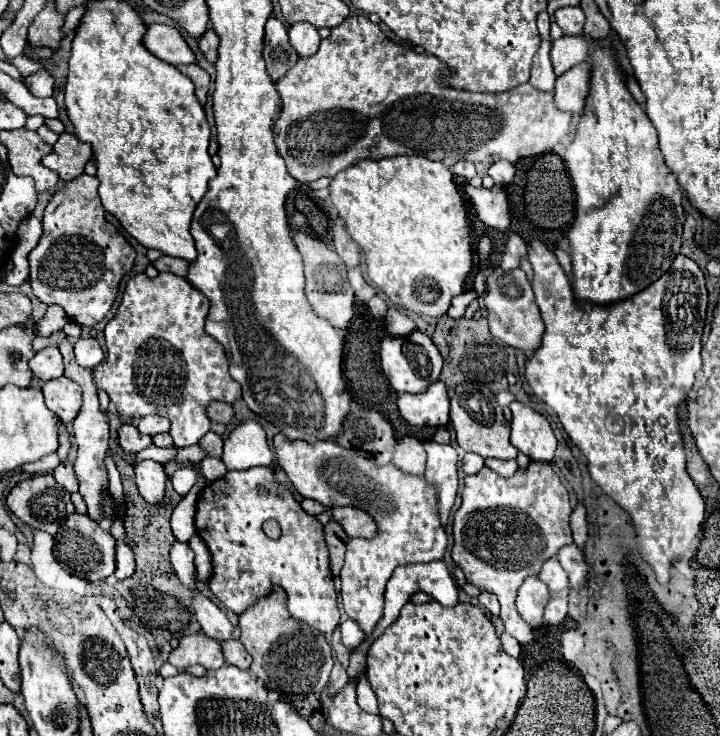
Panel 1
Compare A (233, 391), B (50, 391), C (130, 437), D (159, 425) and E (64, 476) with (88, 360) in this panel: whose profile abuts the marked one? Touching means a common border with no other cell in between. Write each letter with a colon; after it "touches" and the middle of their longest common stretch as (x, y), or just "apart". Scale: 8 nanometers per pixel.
A: touches (99, 363)
B: apart
C: apart
D: apart
E: apart

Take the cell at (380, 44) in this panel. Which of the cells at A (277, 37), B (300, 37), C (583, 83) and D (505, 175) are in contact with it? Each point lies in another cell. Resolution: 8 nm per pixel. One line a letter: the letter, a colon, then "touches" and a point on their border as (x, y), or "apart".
A: touches (289, 70)
B: touches (314, 53)
C: touches (558, 107)
D: touches (499, 159)

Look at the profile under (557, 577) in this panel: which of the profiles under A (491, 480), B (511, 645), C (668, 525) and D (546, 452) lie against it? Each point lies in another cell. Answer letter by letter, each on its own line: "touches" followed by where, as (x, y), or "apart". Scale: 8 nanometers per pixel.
A: touches (545, 562)
B: apart
C: apart
D: apart

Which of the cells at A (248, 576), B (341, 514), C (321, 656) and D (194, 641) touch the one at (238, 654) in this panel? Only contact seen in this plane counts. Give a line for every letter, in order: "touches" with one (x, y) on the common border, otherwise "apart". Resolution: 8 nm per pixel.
A: apart
B: apart
C: touches (246, 650)
D: touches (223, 653)

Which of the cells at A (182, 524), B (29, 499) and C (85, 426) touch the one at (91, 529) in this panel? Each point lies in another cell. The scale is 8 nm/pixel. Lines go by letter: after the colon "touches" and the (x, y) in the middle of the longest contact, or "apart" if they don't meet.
A: apart
B: touches (62, 523)
C: touches (91, 518)

